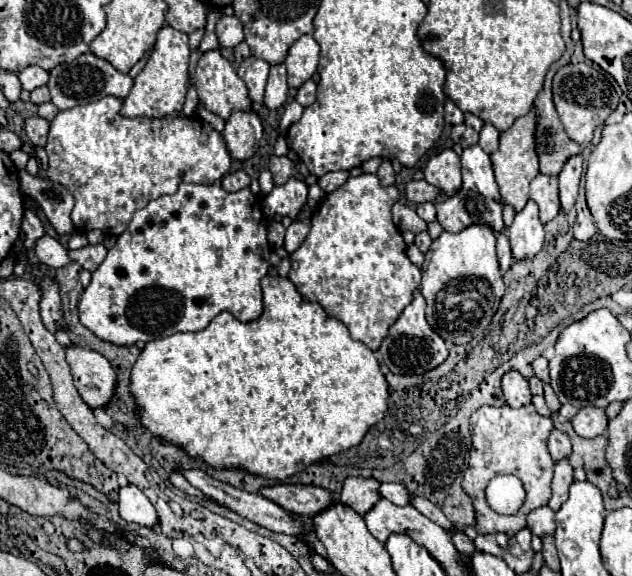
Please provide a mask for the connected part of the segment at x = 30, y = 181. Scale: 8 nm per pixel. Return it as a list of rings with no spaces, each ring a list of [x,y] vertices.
[[[20,171],[20,187],[22,193],[32,197],[40,209],[46,213],[50,225],[58,235],[66,235],[74,231],[70,213],[74,207],[74,197],[60,183],[50,181],[48,177],[32,177],[26,171]]]

